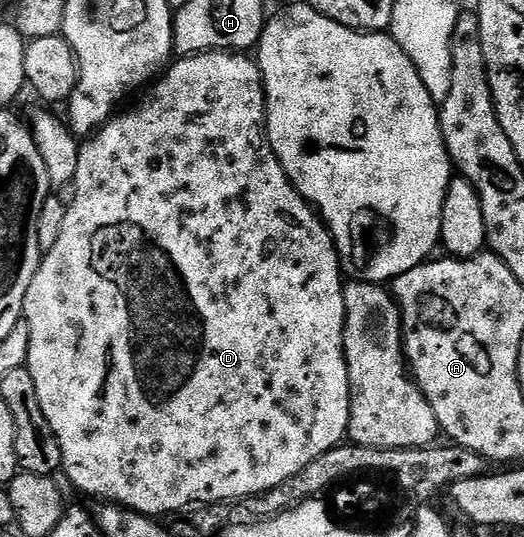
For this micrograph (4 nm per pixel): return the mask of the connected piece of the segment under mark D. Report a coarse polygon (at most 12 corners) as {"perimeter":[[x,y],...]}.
{"perimeter":[[250,55],[80,147],[61,472],[163,518],[344,443],[344,277]]}

